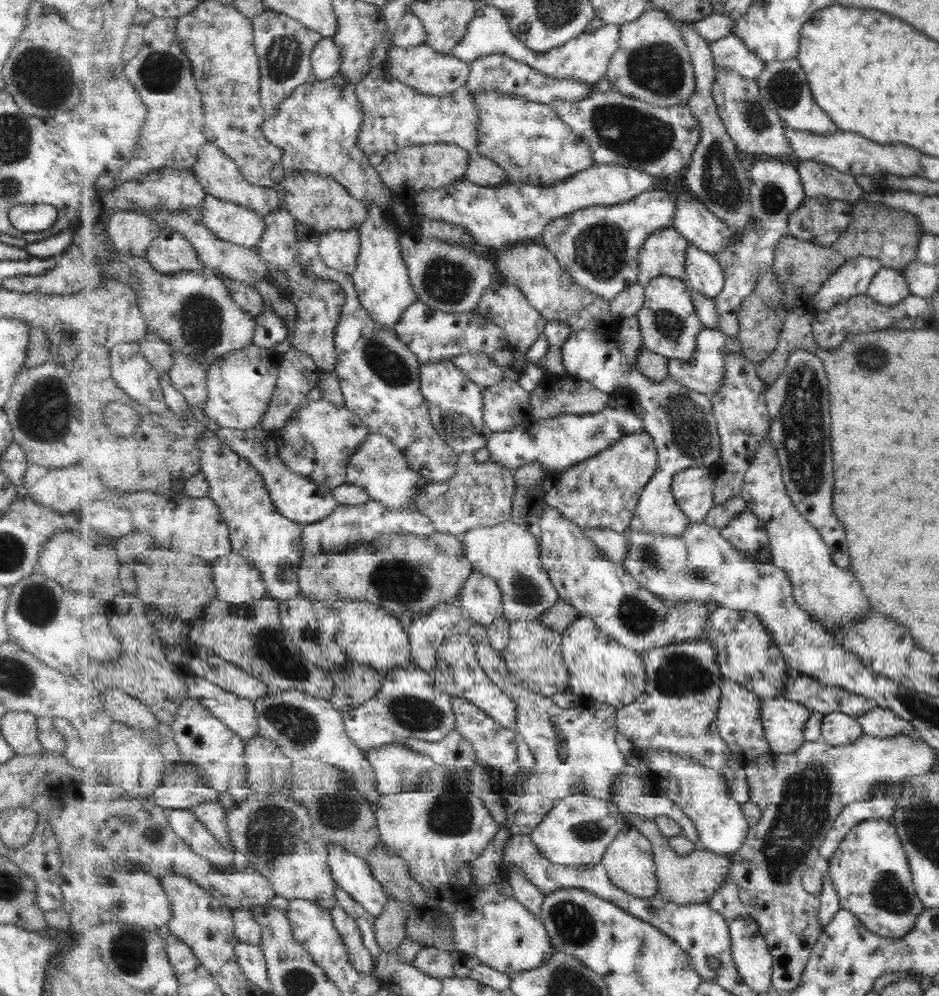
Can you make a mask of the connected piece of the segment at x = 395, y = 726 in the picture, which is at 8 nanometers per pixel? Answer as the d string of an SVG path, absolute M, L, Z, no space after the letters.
M415 664L390 670L384 675L384 685L378 697L365 702L357 710L345 712L343 716L347 735L366 752L393 743L403 744L409 738L440 742L456 729L452 695L441 690L429 672Z

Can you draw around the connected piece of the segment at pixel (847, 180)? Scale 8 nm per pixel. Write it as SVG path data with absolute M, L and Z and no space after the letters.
M800 159L796 161L796 167L809 197L829 197L855 203L864 195L863 188L857 184L852 174L837 170L833 166Z

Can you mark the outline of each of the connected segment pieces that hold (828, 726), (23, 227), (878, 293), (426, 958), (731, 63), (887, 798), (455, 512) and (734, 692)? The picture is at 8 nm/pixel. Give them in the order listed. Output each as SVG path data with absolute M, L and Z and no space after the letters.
M844 713L825 715L822 724L822 739L832 746L853 745L864 737L864 731L857 719Z
M16 204L7 211L11 226L20 232L42 232L56 220L56 210L47 204Z
M881 267L875 274L868 295L878 303L895 305L910 294L908 282L900 270Z
M436 946L425 947L416 954L412 964L425 974L443 980L456 977L455 956L453 952Z
M735 34L710 43L710 47L717 67L737 71L748 79L758 79L764 73L766 62Z
M877 783L873 785L864 801L848 804L833 823L828 837L825 838L820 857L829 862L837 853L841 842L848 837L850 830L860 822L871 819L883 819L890 822L900 793L900 783Z
M461 453L458 471L447 482L429 480L420 488L415 507L432 518L436 532L463 535L469 530L495 526L511 520L513 500L517 491L512 469L500 462L477 462L475 453Z
M723 678L720 687L723 697L716 722L720 736L728 744L728 748L733 750L733 754L741 756L745 764L751 764L755 762L755 758L771 752L764 728L763 700L748 687L744 687L741 683L731 682L729 679Z

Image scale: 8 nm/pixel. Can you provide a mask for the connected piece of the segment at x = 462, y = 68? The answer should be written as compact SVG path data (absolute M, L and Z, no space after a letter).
M428 44L415 47L391 46L386 62L390 65L392 75L403 84L413 87L421 94L449 95L468 84L472 67L453 54L441 54Z

